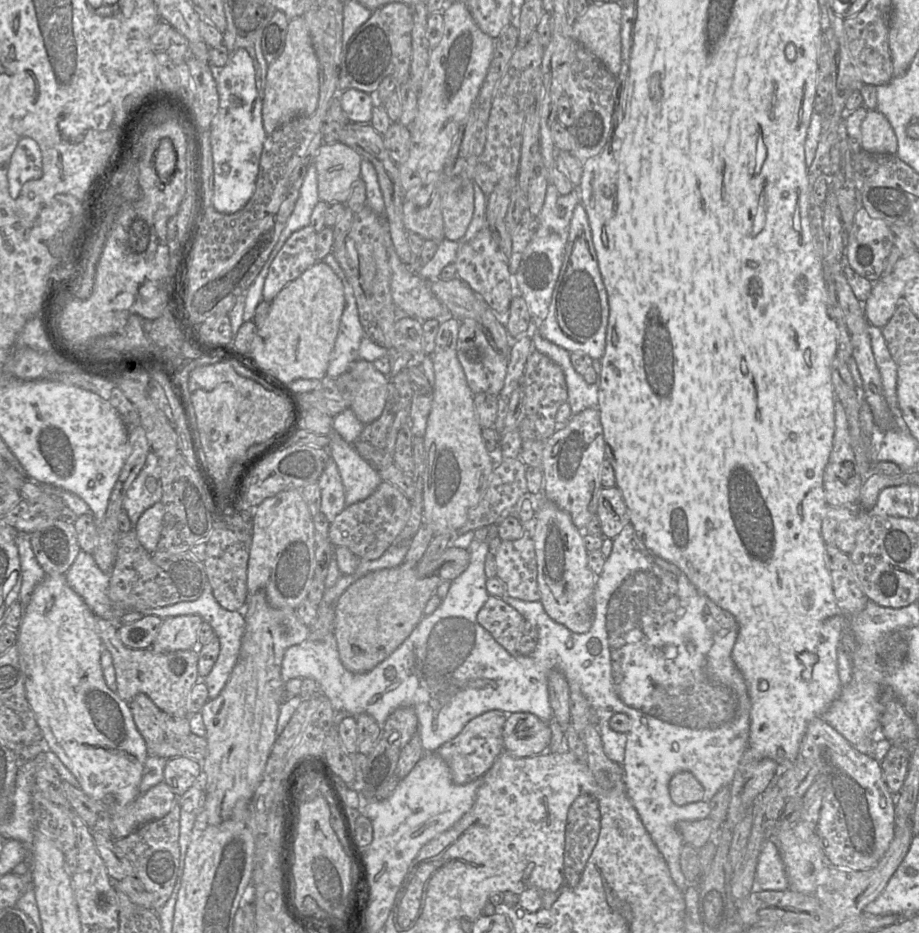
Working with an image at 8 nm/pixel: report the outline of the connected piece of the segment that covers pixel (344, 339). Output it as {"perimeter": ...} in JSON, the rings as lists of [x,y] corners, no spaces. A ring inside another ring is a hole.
{"perimeter":[[[329,253],[322,261],[335,272],[344,288],[345,306],[326,371],[326,376],[337,377],[349,371],[351,365],[359,358],[359,347],[365,333],[359,319],[353,288],[334,254]]]}

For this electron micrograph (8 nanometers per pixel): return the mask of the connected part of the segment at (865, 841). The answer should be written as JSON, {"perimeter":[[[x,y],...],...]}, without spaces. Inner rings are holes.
{"perimeter":[[[822,716],[808,723],[800,745],[800,756],[818,768],[817,777],[825,778],[816,836],[829,866],[852,870],[874,867],[886,853],[895,833],[895,795],[889,791],[883,779],[880,762],[856,750]]]}

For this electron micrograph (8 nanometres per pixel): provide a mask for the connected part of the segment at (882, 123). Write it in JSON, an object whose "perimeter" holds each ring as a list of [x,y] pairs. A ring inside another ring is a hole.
{"perimeter":[[[870,109],[862,125],[862,149],[871,155],[895,155],[898,150],[896,134],[884,114]]]}

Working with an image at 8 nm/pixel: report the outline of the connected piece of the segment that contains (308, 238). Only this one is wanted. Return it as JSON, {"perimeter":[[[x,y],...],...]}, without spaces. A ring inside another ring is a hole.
{"perimeter":[[[311,226],[287,239],[269,267],[262,292],[264,301],[272,302],[287,284],[318,261],[316,242],[317,233]]]}

